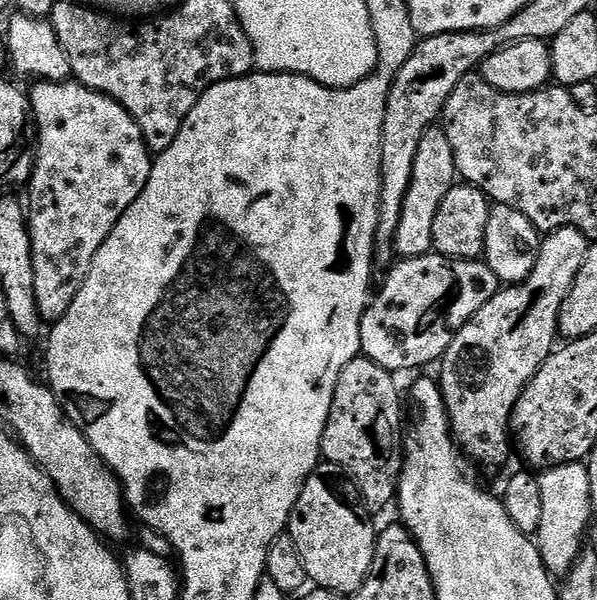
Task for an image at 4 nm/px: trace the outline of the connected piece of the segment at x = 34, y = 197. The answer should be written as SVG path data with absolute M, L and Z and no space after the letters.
M40 81L33 87L36 88L30 91L30 98L36 133L36 161L32 164L32 177L26 184L26 192L28 191L26 214L34 257L34 298L38 301L38 313L41 320L45 324L51 325L63 317L66 309L70 309L70 305L74 305L74 297L78 297L78 293L90 273L90 265L94 265L94 253L98 253L98 249L102 249L102 241L106 241L106 237L110 237L110 233L114 229L114 225L118 225L122 213L126 213L126 209L130 209L130 205L134 205L134 201L138 201L138 193L142 193L142 189L146 189L146 181L150 181L154 155L149 151L146 141L142 137L142 129L138 129L134 117L130 117L130 113L126 113L126 109L122 109L122 105L118 105L118 101L114 101L108 95L92 91L89 87L84 87L75 81Z

